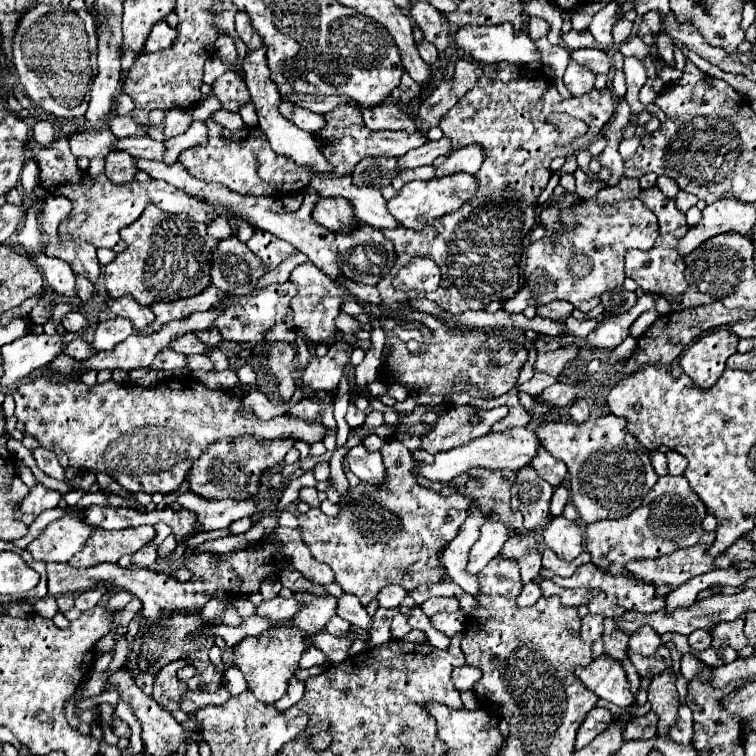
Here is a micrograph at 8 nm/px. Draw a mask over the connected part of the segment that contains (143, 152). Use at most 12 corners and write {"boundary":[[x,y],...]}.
{"boundary":[[151,137],[117,141],[133,157],[163,159],[163,143]]}

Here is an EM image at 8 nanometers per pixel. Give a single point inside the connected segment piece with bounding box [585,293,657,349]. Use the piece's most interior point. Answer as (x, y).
(611, 331)

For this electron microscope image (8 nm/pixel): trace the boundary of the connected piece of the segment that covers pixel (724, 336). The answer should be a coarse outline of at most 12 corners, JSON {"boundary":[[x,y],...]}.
{"boundary":[[727,329],[699,337],[681,355],[685,375],[709,389],[739,337]]}

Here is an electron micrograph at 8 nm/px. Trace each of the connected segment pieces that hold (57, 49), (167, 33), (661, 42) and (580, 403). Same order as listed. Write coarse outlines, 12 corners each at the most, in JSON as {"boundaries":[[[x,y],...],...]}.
{"boundaries":[[[29,9],[13,65],[29,99],[85,115],[97,75],[91,11]],[[165,21],[155,23],[145,51],[161,51],[173,45],[177,33]],[[665,33],[657,35],[657,47],[661,59],[673,65],[673,39]],[[575,399],[569,407],[571,419],[587,421],[589,405],[585,399]]]}

